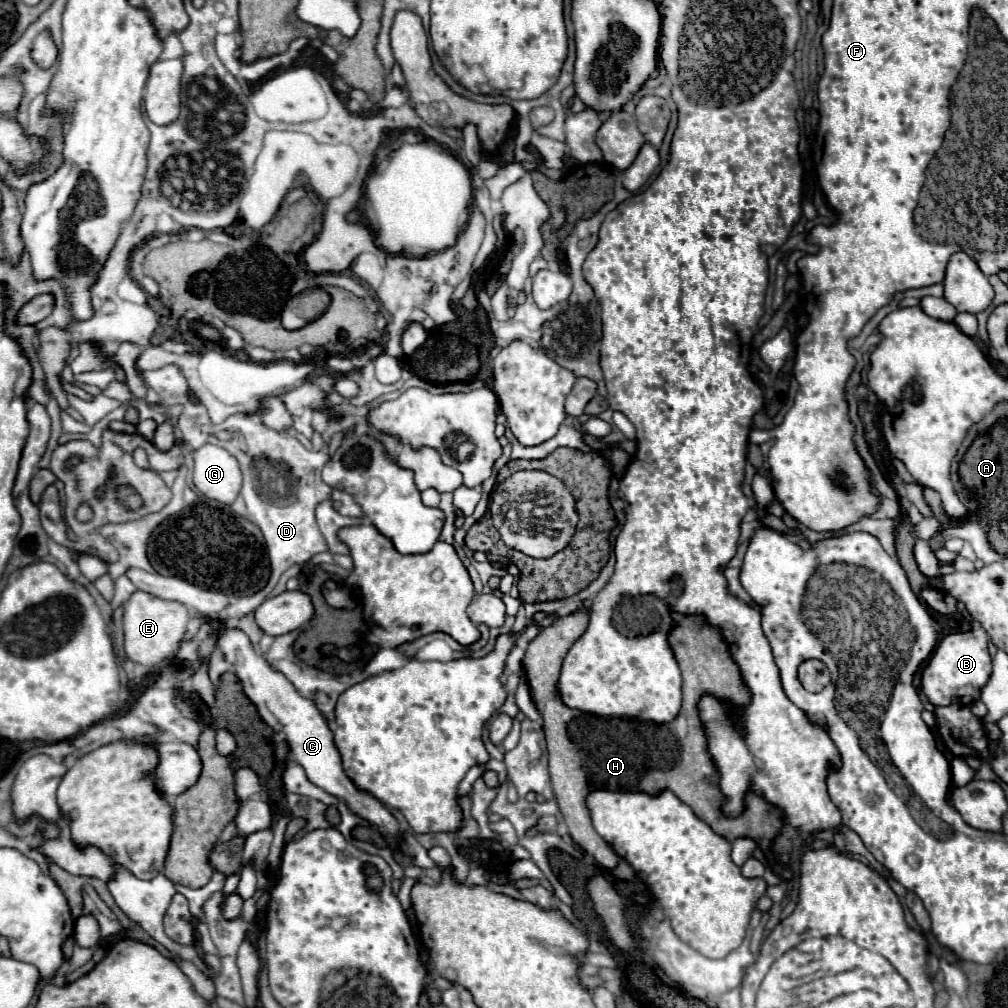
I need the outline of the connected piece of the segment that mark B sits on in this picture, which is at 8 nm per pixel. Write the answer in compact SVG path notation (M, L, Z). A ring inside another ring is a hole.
M922 588L920 596L932 610L946 612L946 614L966 622L966 626L962 630L950 632L940 640L938 648L934 650L934 654L930 656L928 664L922 670L922 690L928 698L928 702L934 706L950 706L950 704L968 706L980 698L982 688L986 686L986 682L992 674L992 660L988 654L988 634L980 626L980 622L976 622L968 616L962 616L958 612L954 598L946 596L934 588Z

